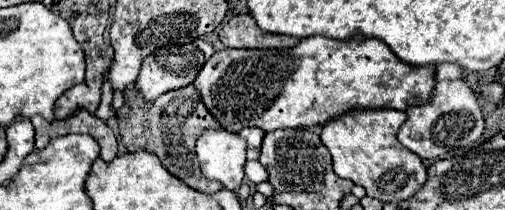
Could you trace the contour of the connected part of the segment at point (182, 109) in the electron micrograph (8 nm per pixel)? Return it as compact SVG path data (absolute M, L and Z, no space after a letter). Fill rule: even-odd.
M130 86L124 90L124 106L116 112L116 120L120 140L128 148L128 152L134 152L138 148L154 152L168 172L200 192L218 192L222 188L220 182L206 180L196 158L194 144L198 136L206 128L218 128L220 124L202 104L200 92L194 86L166 92L166 96L160 96L154 104L146 104L146 100L142 100L142 94L134 86Z

